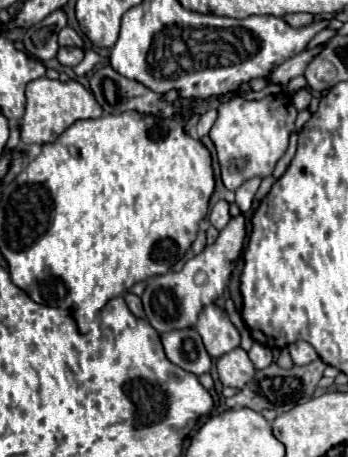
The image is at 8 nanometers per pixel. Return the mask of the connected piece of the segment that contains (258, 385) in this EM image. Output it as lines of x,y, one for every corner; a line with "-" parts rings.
315,360
303,368
293,366
291,370
283,370
277,362
273,362
267,368
257,370
251,382
247,382
235,396
227,398
227,406
229,408
251,408
255,412
261,412
261,410
277,410
279,414
289,412
291,408
305,404
313,396
315,386
317,386
319,378
323,376
325,368
327,368
327,364
323,360

